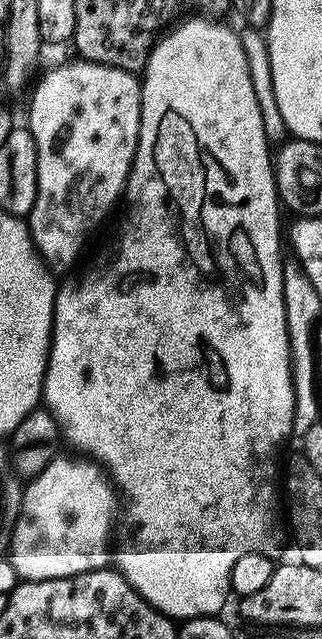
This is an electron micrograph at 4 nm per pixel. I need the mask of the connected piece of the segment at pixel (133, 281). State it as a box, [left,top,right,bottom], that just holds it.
[43,19,295,621]

